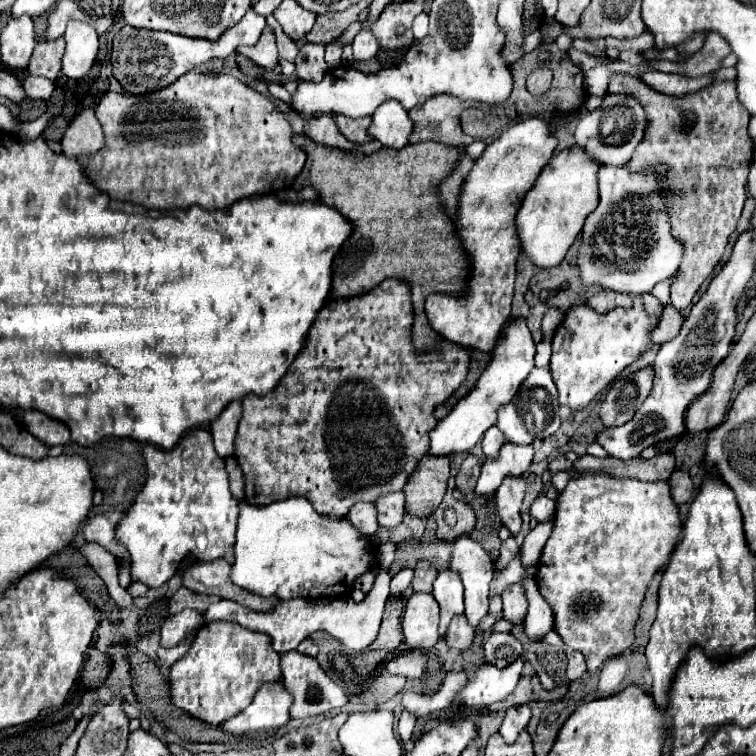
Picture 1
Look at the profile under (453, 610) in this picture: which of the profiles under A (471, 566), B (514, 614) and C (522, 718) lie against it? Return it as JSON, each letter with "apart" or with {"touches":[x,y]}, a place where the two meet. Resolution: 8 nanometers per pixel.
{"A":{"touches":[462,588]},"B":"apart","C":"apart"}

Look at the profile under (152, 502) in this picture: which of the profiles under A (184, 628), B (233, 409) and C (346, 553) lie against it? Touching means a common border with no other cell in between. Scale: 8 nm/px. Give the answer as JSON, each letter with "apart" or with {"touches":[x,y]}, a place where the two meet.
{"A":"apart","B":{"touches":[214,445]},"C":{"touches":[236,523]}}

